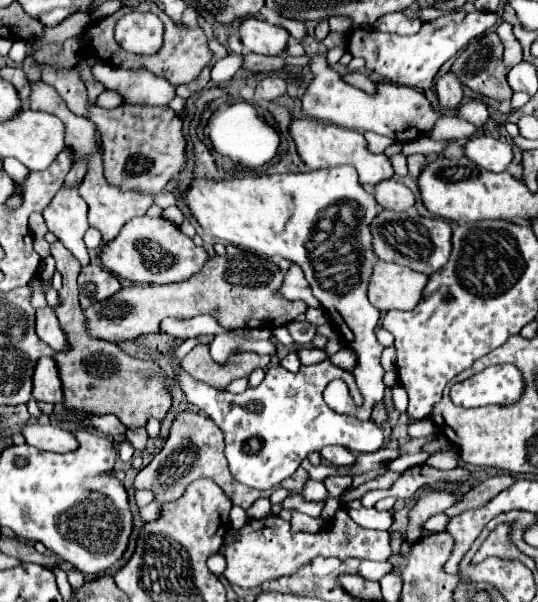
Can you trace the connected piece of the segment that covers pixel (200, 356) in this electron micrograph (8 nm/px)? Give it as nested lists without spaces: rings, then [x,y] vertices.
[[[197,344],[181,360],[181,368],[195,380],[205,382],[217,390],[225,390],[229,382],[233,382],[237,378],[247,378],[255,368],[267,368],[269,360],[271,360],[269,356],[247,354],[247,358],[241,358],[241,362],[219,366],[213,362],[213,358],[209,354],[209,344]]]

